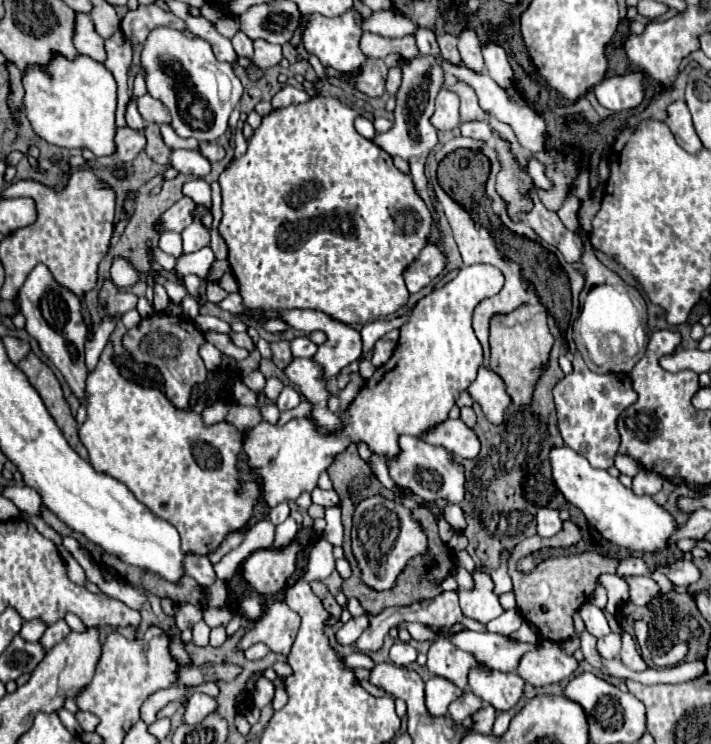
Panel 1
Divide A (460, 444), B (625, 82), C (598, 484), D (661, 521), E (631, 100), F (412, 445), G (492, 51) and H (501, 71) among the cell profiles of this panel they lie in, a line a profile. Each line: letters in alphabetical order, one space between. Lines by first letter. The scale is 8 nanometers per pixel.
A
B E
C D
F
G H

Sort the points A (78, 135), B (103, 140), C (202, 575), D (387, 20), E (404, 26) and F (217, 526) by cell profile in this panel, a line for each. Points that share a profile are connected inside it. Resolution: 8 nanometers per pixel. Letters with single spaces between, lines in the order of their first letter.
A B
C
D E
F

